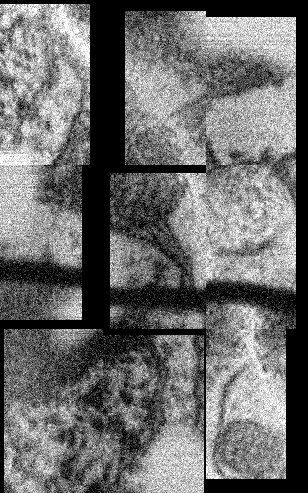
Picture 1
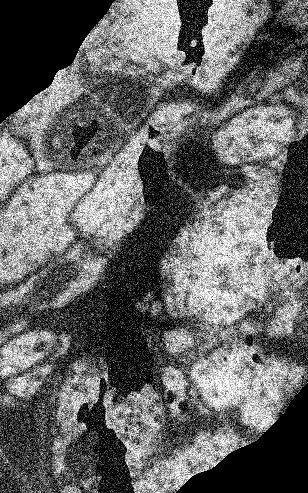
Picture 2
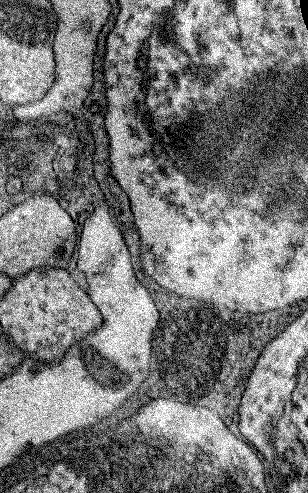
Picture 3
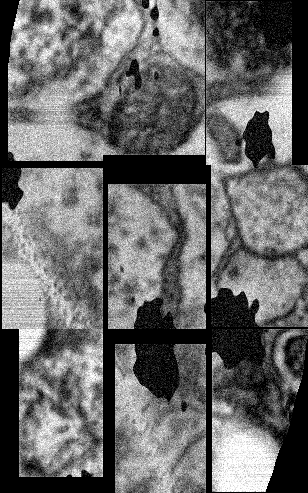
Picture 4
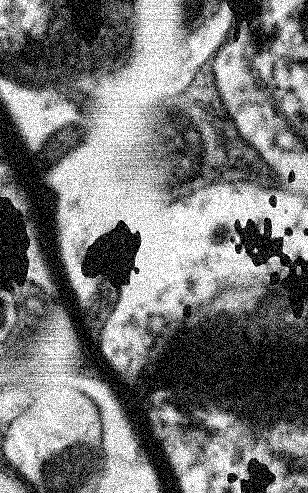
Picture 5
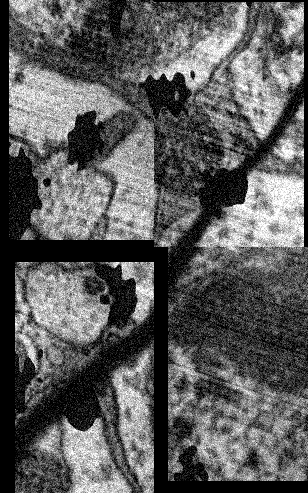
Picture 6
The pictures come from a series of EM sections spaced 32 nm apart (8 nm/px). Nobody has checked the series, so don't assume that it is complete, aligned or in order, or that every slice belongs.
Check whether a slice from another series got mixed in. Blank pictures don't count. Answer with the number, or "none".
2

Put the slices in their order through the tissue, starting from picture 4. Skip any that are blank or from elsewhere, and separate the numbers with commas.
4, 1, 3, 6, 5

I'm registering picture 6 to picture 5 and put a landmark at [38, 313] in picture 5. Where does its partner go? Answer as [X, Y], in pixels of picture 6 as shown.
[56, 361]

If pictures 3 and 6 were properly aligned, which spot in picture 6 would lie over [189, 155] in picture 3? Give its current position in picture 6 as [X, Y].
[190, 305]

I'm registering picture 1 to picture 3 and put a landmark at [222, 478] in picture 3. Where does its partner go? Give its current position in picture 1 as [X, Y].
[85, 17]

